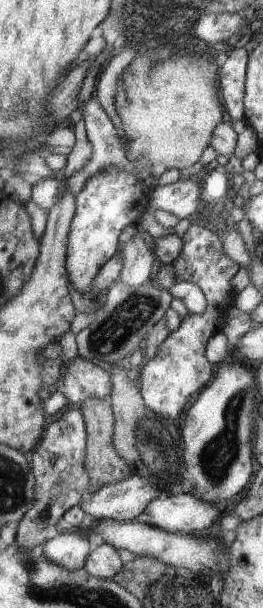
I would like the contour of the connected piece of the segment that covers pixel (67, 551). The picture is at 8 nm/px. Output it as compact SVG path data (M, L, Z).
M81 532L61 533L43 545L43 555L50 564L69 570L81 569L95 549L95 541Z

